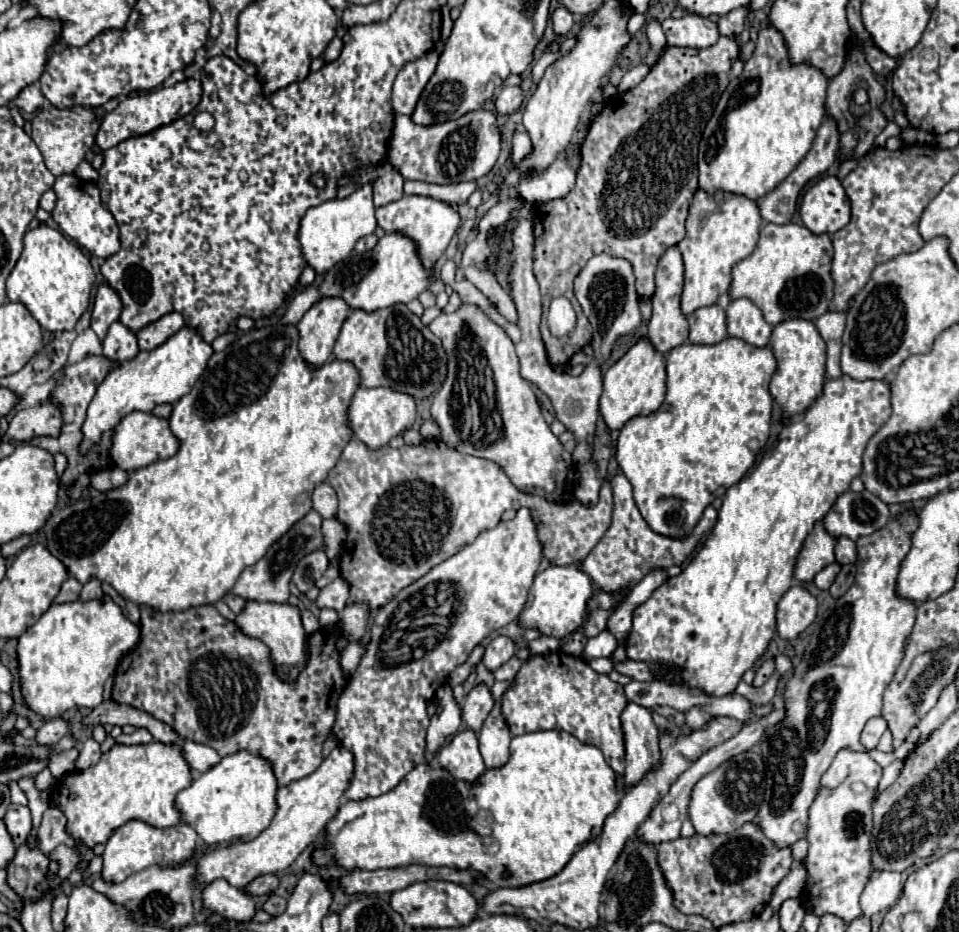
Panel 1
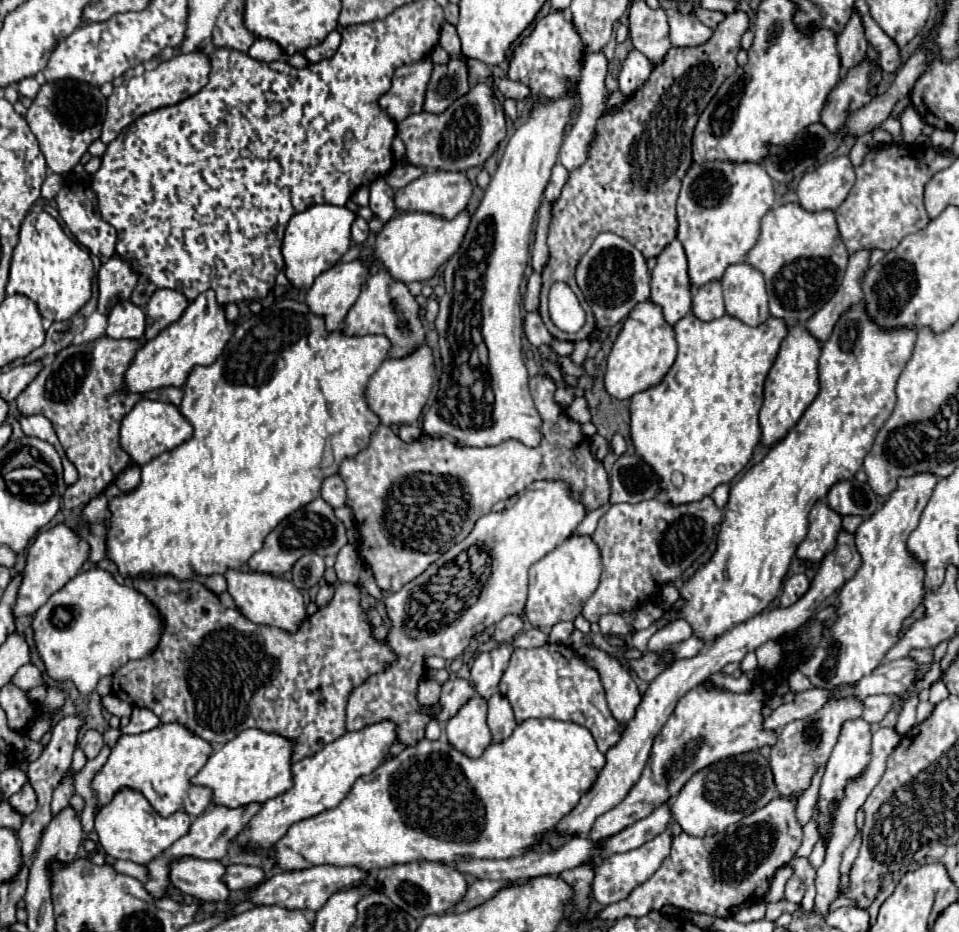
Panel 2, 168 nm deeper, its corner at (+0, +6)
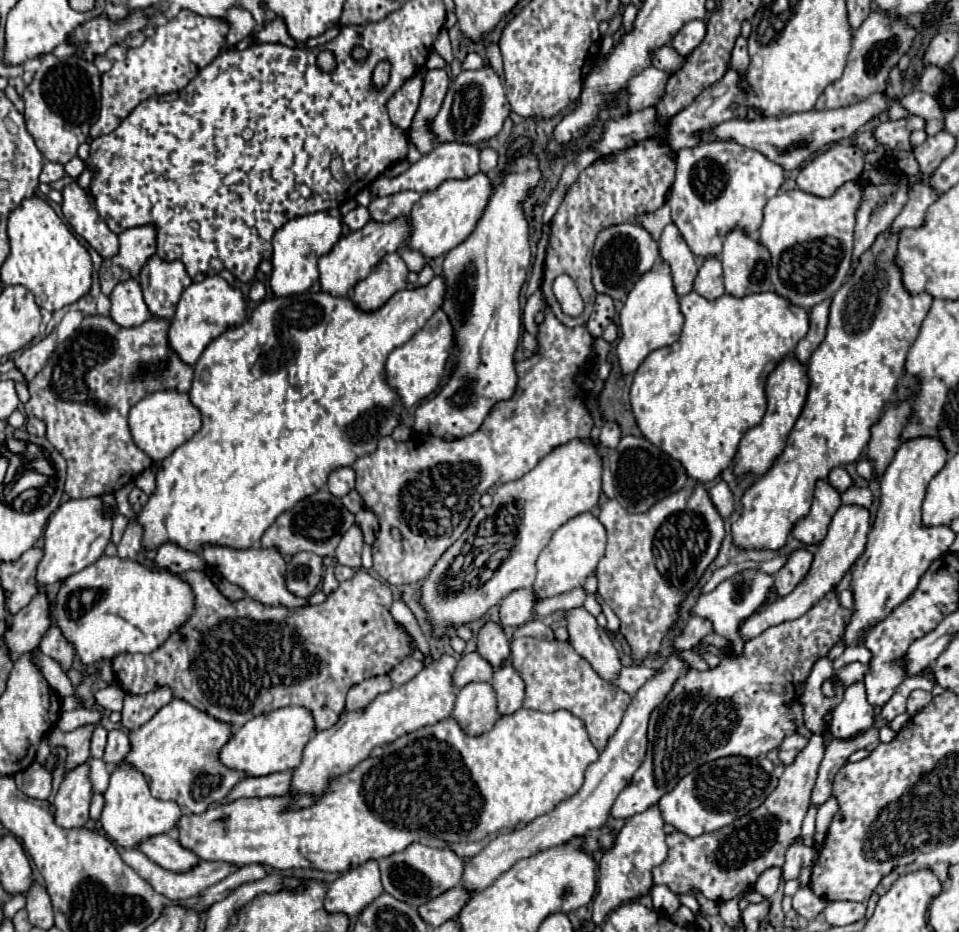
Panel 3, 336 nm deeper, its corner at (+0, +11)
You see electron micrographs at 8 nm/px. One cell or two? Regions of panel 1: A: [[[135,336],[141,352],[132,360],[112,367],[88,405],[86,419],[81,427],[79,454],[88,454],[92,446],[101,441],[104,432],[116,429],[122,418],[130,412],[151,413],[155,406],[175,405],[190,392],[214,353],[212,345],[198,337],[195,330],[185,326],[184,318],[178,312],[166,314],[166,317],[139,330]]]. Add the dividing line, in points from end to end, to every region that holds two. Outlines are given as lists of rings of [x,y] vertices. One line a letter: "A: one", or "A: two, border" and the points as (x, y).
A: two, border (184, 326), (170, 335), (160, 345), (141, 351)

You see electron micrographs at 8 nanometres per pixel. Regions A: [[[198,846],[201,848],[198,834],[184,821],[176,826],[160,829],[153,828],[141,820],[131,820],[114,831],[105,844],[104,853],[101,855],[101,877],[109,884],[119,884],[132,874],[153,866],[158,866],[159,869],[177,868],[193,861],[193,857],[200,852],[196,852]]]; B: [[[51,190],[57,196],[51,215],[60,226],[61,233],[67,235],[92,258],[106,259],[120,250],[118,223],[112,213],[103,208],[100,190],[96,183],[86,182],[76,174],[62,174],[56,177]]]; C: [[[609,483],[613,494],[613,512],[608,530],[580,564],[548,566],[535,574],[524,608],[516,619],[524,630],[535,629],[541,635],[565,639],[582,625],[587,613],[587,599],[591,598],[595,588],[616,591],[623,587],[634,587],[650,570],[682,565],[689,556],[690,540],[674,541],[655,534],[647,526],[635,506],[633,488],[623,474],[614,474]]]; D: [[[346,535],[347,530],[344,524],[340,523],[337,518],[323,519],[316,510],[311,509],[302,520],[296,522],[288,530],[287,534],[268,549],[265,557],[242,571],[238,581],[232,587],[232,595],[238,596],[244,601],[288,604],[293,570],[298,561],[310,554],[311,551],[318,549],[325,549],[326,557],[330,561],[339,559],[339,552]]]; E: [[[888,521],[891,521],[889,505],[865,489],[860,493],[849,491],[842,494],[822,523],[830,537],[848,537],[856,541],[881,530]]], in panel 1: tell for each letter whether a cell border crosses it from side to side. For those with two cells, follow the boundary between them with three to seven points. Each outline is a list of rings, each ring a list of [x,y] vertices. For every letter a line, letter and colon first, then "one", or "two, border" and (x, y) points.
A: one
B: one
C: two, border (580, 564), (580, 569), (590, 579), (594, 588)
D: two, border (323, 519), (320, 524), (320, 531), (325, 548)
E: one

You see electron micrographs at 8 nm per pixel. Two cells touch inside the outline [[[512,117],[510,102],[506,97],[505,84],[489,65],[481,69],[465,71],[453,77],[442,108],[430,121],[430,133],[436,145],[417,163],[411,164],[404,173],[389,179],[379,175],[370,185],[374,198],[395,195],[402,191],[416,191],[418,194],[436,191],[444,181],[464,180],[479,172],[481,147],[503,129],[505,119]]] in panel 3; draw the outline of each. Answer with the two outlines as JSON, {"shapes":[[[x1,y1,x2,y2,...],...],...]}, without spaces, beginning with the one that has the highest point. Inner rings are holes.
{"shapes":[[[489,65,465,71,453,77,442,108,430,121,430,133,436,143,461,143,482,147,503,129,505,119,512,117,505,84]],[[436,143,433,150,422,158,417,163,411,164,410,168,404,173,389,179,385,174,379,175,370,185,371,194,374,198,385,197,387,195,395,195,402,191,416,191,418,194,429,193,436,191,444,181,450,179,464,180,468,179,479,172,479,155,481,147,475,145,466,145,461,143]]]}

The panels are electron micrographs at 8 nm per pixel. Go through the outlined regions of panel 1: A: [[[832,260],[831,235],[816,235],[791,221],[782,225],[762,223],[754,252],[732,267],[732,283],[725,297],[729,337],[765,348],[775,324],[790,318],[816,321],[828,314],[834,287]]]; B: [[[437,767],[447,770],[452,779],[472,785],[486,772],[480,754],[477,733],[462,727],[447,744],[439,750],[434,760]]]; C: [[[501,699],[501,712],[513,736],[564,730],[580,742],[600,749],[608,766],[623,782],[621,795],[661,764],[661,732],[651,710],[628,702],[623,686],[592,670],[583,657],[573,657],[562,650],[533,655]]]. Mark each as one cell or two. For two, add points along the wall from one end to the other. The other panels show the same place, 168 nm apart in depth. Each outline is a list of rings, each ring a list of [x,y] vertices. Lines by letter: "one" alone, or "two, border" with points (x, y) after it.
A: two, border (727, 302), (739, 297), (746, 297), (759, 309), (763, 318), (772, 327)
B: one
C: two, border (628, 702), (620, 717), (625, 746), (622, 781)

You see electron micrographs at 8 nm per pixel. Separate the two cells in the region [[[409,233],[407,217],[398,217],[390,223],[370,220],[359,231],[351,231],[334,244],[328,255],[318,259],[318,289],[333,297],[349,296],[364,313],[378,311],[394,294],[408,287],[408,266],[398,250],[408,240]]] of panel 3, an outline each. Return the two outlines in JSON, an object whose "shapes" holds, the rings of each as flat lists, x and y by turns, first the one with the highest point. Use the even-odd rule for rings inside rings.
{"shapes":[[[398,217,390,223,375,223,370,220,359,231,351,231,334,244,334,248,328,255,323,255,318,259,318,289,330,293,333,297,349,296,353,287,362,279,366,279,366,276,370,275,372,269,386,254,397,252,399,247,405,244,409,233,407,217]],[[399,252,386,254,349,294,349,299,364,313,378,311,398,291,408,287,408,266]]]}

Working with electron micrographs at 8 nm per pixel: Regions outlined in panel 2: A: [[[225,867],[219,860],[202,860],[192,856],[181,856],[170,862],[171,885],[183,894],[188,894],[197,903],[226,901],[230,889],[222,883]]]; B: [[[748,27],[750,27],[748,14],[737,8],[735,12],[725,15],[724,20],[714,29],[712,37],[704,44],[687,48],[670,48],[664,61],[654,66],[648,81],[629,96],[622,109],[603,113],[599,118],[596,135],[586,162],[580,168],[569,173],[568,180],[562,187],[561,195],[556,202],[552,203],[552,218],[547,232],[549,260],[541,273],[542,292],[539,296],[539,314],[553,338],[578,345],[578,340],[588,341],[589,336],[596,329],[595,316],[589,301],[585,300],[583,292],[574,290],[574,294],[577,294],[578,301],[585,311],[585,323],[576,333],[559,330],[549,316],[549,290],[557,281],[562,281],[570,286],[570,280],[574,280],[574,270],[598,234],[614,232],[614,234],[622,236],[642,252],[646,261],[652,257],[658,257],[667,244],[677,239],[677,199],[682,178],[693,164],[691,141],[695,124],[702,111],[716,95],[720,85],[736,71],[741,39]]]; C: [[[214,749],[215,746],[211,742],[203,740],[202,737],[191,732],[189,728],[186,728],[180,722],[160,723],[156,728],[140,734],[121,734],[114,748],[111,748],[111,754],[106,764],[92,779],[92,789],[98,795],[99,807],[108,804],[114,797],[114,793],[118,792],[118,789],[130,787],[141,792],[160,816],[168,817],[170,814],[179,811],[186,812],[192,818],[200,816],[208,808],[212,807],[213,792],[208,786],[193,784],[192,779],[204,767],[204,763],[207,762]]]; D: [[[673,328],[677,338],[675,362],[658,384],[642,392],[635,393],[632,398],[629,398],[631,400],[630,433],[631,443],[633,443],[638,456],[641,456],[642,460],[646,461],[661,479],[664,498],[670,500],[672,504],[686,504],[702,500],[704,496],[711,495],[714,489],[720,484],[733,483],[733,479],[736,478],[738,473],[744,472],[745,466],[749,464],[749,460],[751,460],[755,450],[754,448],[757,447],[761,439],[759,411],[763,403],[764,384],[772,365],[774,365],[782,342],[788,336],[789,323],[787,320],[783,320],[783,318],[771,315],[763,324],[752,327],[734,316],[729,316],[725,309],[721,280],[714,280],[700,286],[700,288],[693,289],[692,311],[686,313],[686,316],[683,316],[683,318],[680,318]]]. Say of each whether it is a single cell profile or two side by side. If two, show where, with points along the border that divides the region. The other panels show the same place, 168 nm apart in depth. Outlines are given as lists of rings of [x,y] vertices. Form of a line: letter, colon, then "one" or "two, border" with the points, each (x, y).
A: one
B: one
C: one
D: two, border (691, 312), (703, 320), (716, 319), (726, 313)

